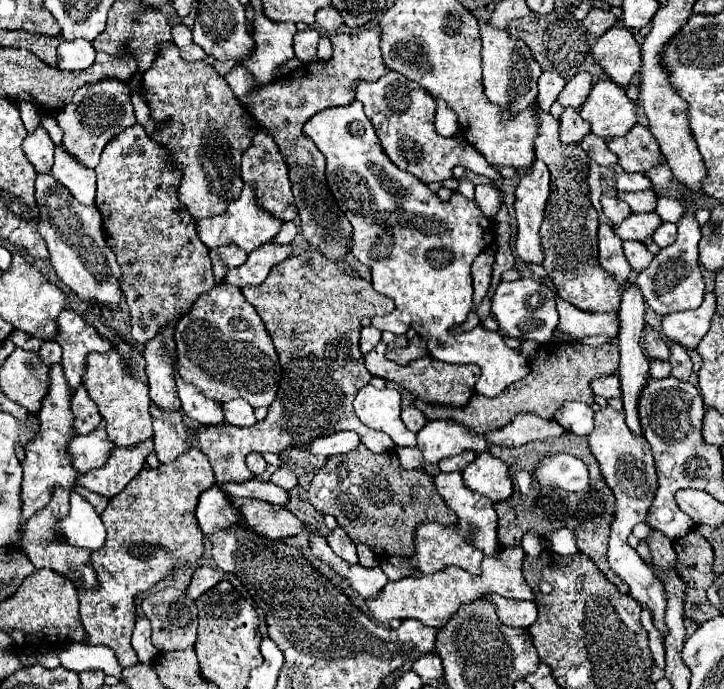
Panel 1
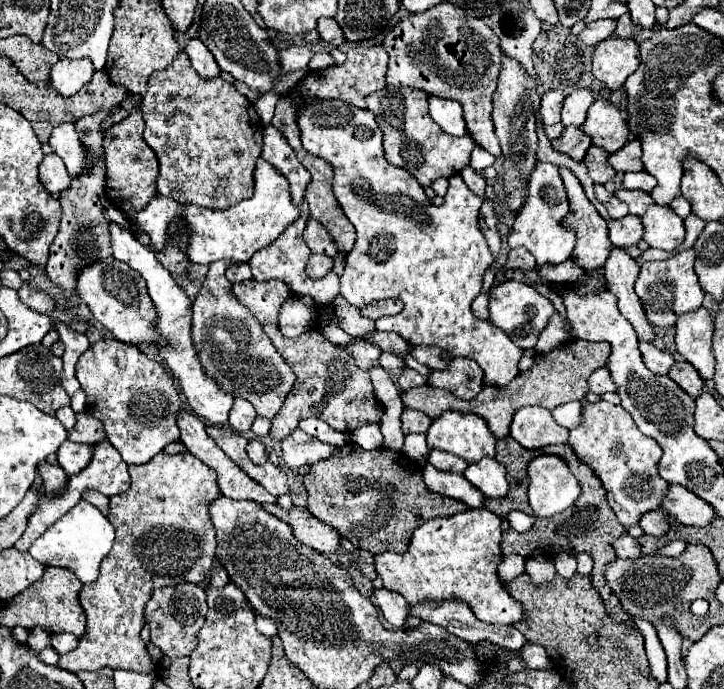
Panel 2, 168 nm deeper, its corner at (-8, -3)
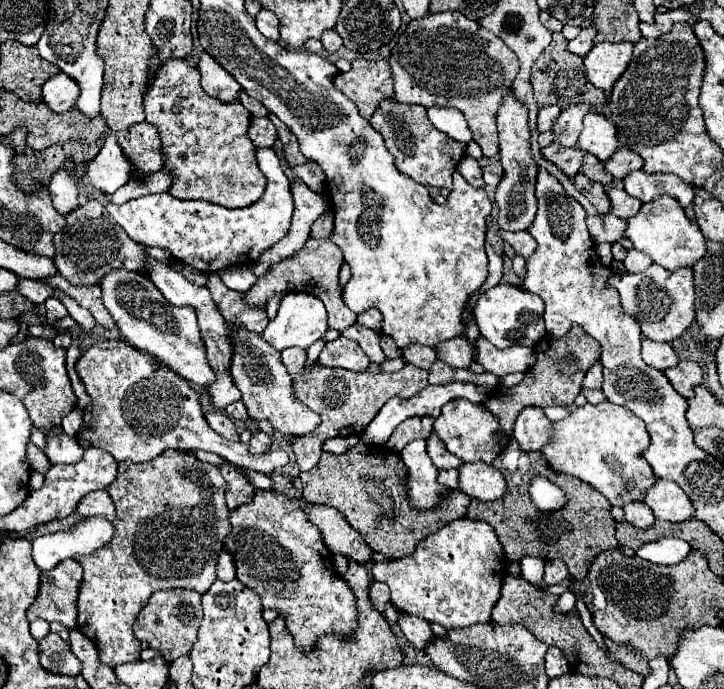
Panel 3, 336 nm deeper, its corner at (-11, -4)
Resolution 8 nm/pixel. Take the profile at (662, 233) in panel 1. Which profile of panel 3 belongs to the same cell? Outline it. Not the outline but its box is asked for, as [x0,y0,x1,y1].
[627,195,705,271]

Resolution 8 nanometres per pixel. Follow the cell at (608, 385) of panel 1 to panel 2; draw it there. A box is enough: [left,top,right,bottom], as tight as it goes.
[588,366,616,394]

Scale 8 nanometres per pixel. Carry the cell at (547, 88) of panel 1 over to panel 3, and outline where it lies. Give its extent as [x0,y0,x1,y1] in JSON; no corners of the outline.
[537,105,561,133]

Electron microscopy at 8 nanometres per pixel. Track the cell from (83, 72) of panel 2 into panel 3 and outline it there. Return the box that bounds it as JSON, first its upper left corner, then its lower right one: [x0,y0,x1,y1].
[43,71,79,113]

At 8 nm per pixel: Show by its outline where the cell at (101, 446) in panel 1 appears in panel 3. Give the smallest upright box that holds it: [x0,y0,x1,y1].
[45,435,83,463]

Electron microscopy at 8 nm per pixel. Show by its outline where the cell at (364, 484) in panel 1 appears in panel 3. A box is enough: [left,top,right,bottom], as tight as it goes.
[301,443,471,559]

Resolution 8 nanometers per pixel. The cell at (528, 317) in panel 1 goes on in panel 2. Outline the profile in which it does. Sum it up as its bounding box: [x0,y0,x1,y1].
[488,280,554,350]

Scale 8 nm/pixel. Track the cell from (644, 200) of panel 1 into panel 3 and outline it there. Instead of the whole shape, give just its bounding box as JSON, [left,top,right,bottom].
[607,187,643,219]

